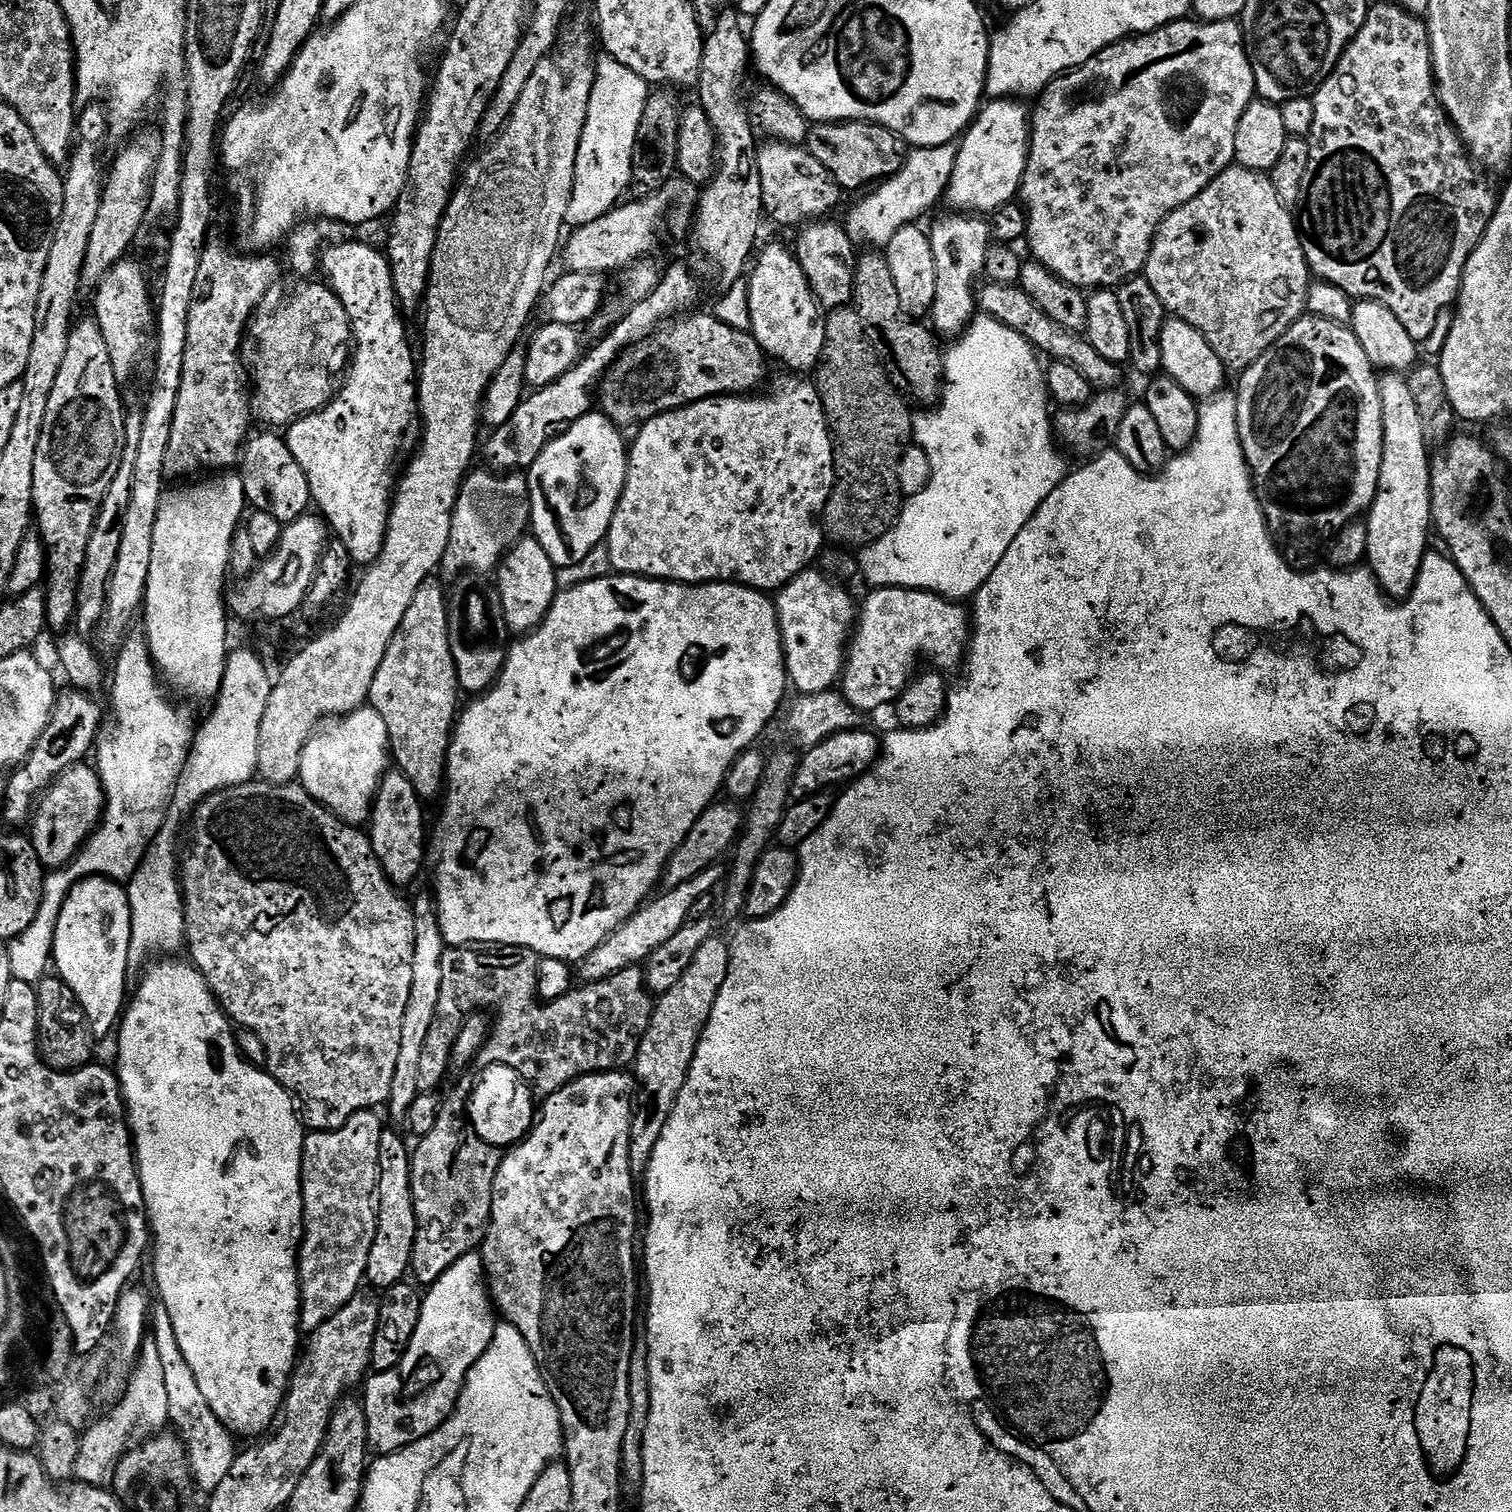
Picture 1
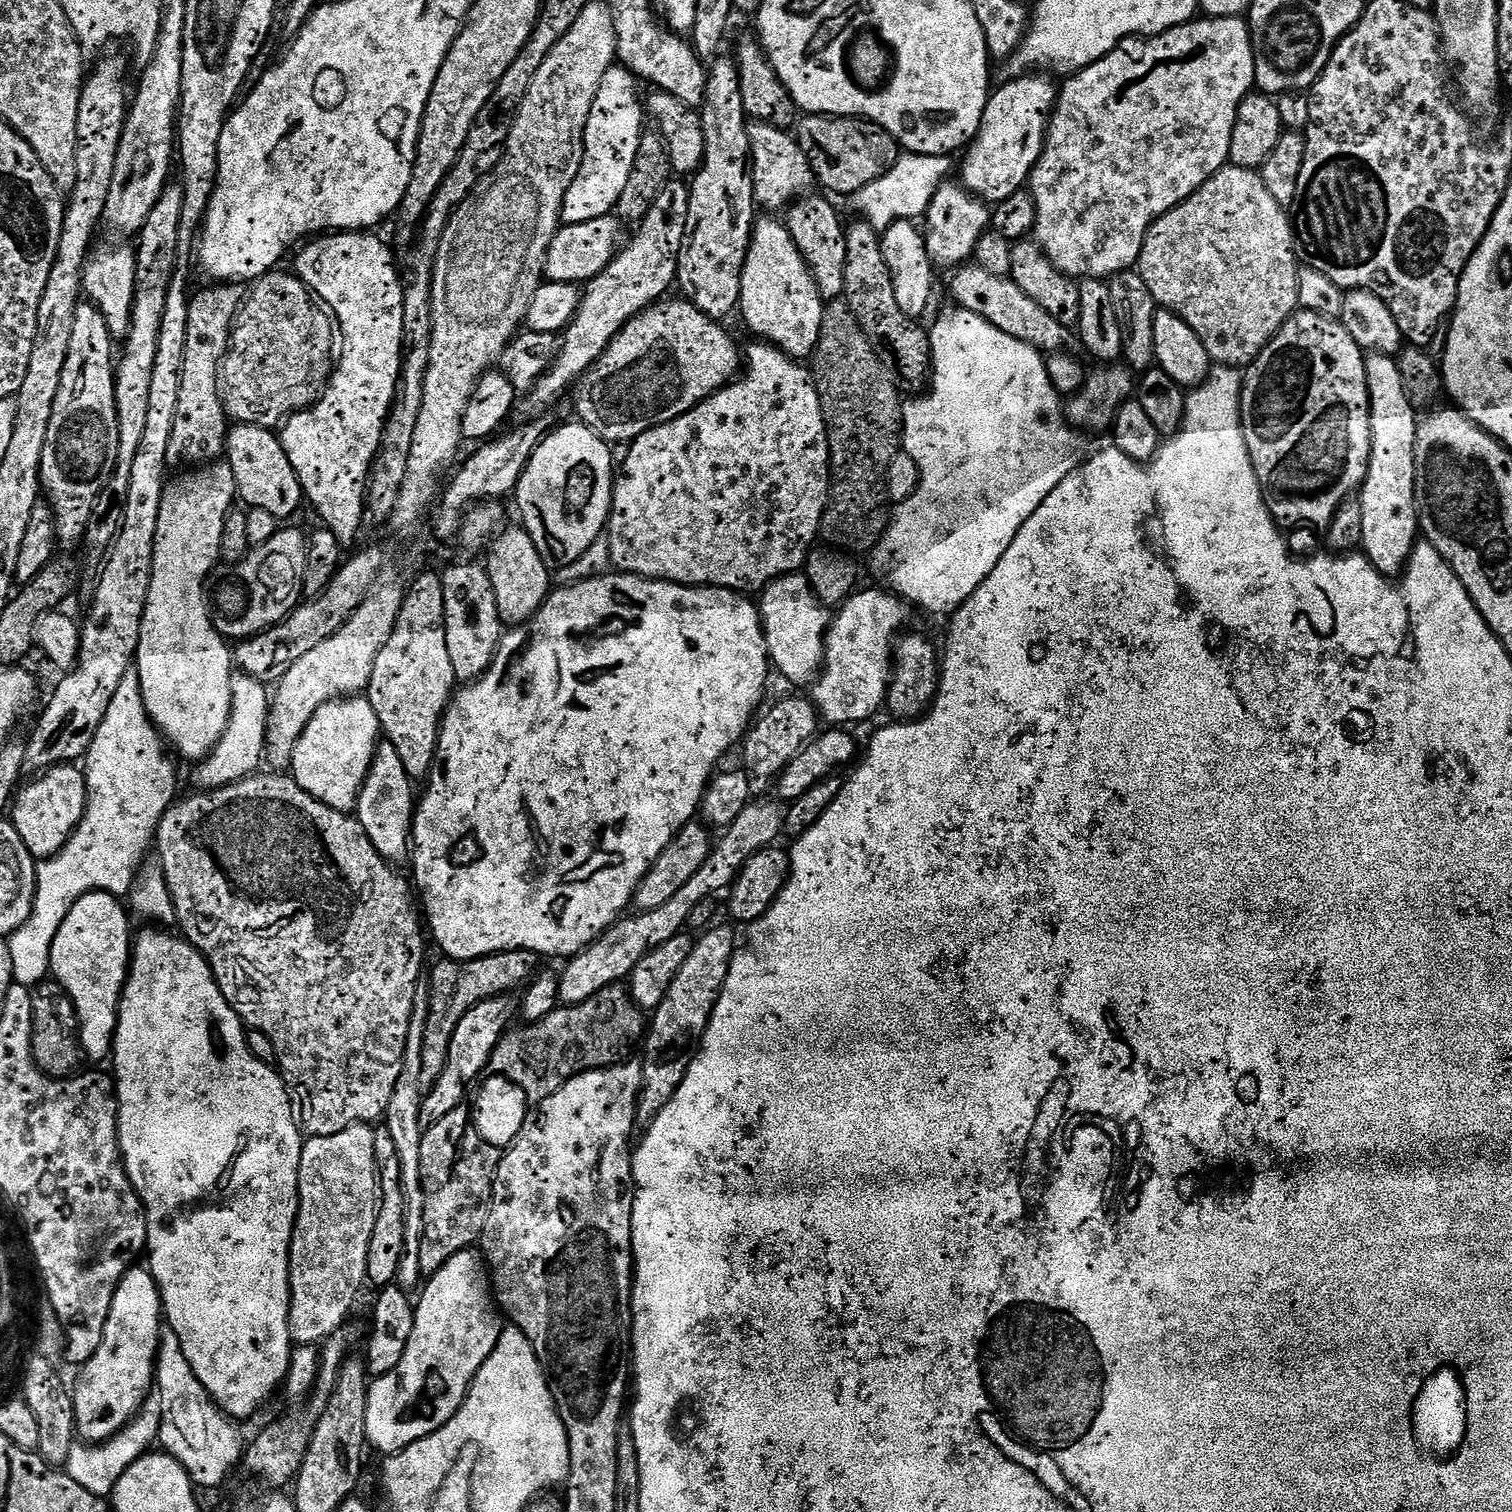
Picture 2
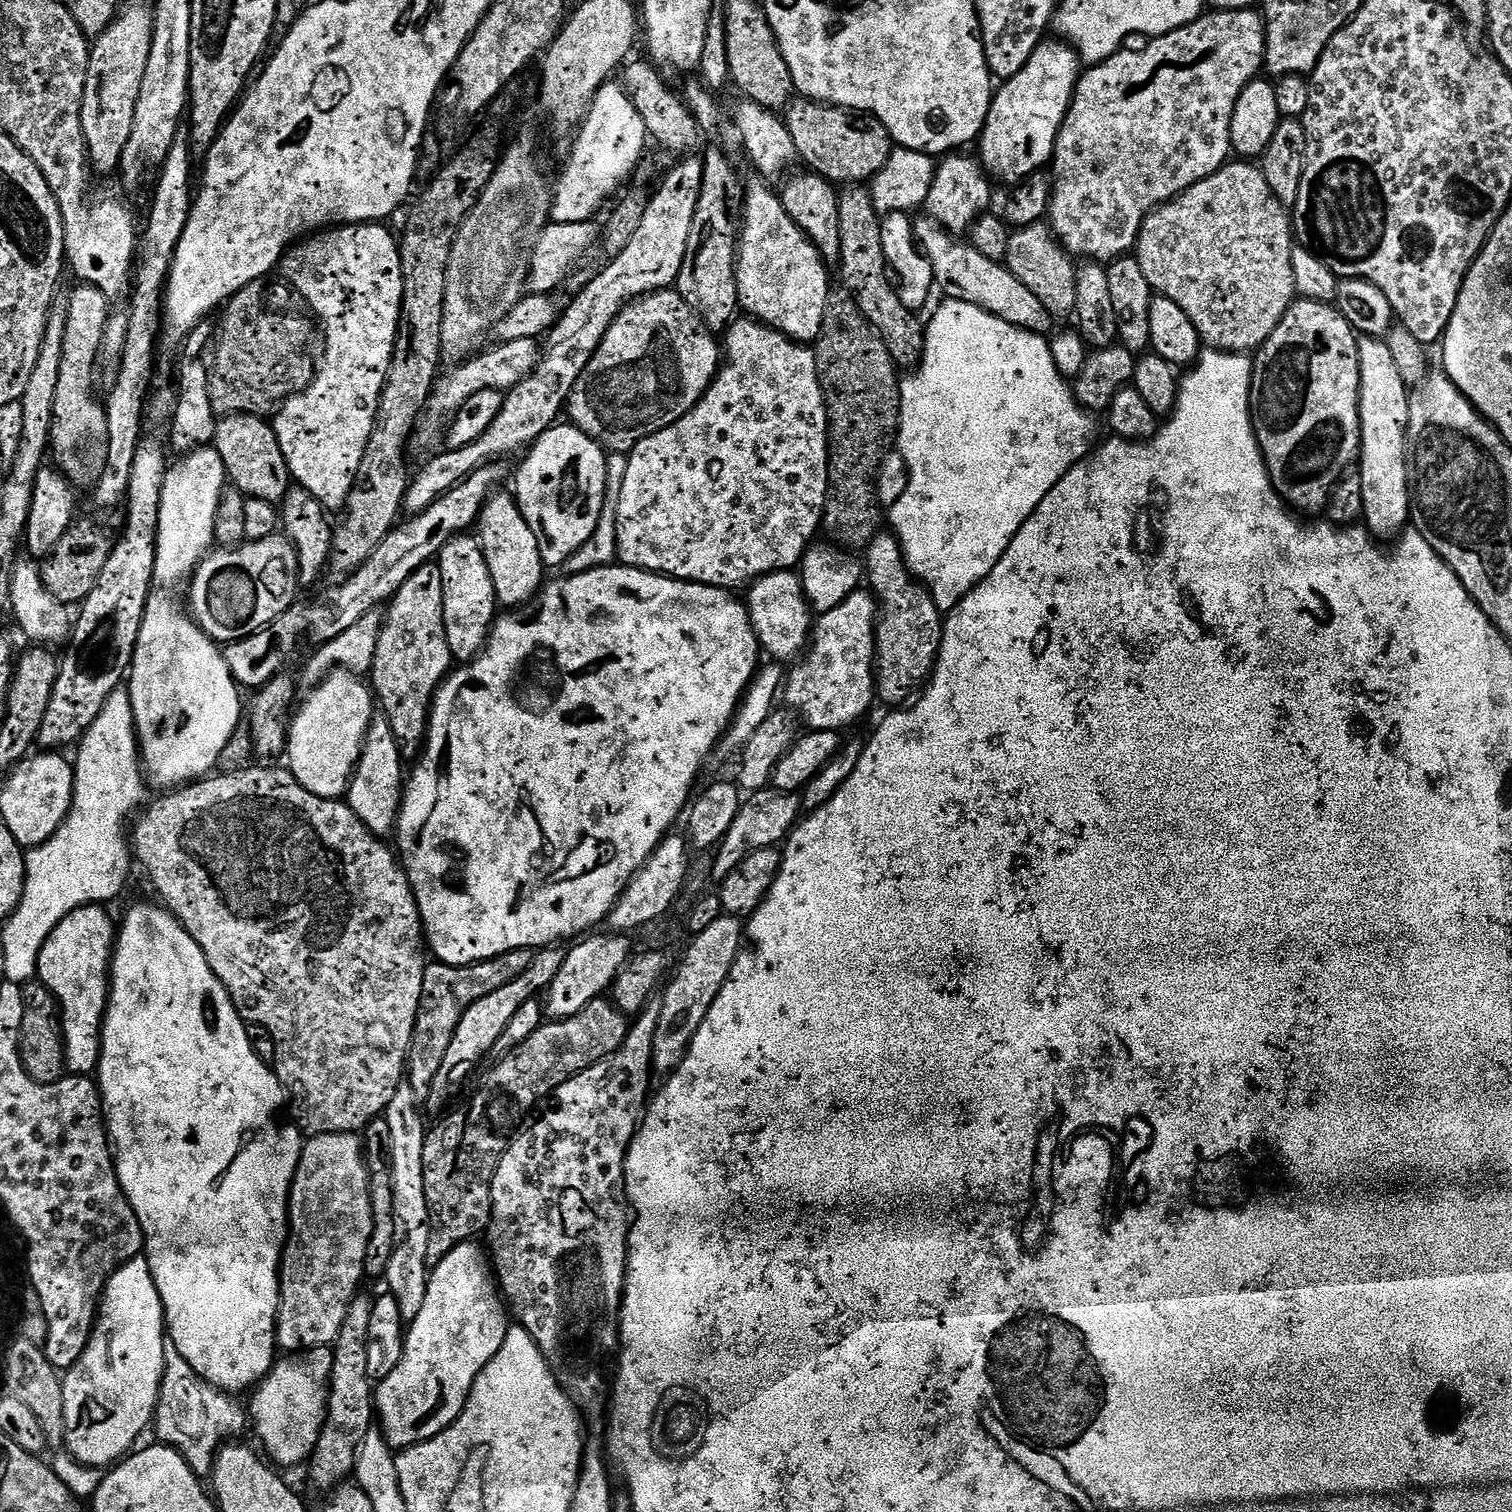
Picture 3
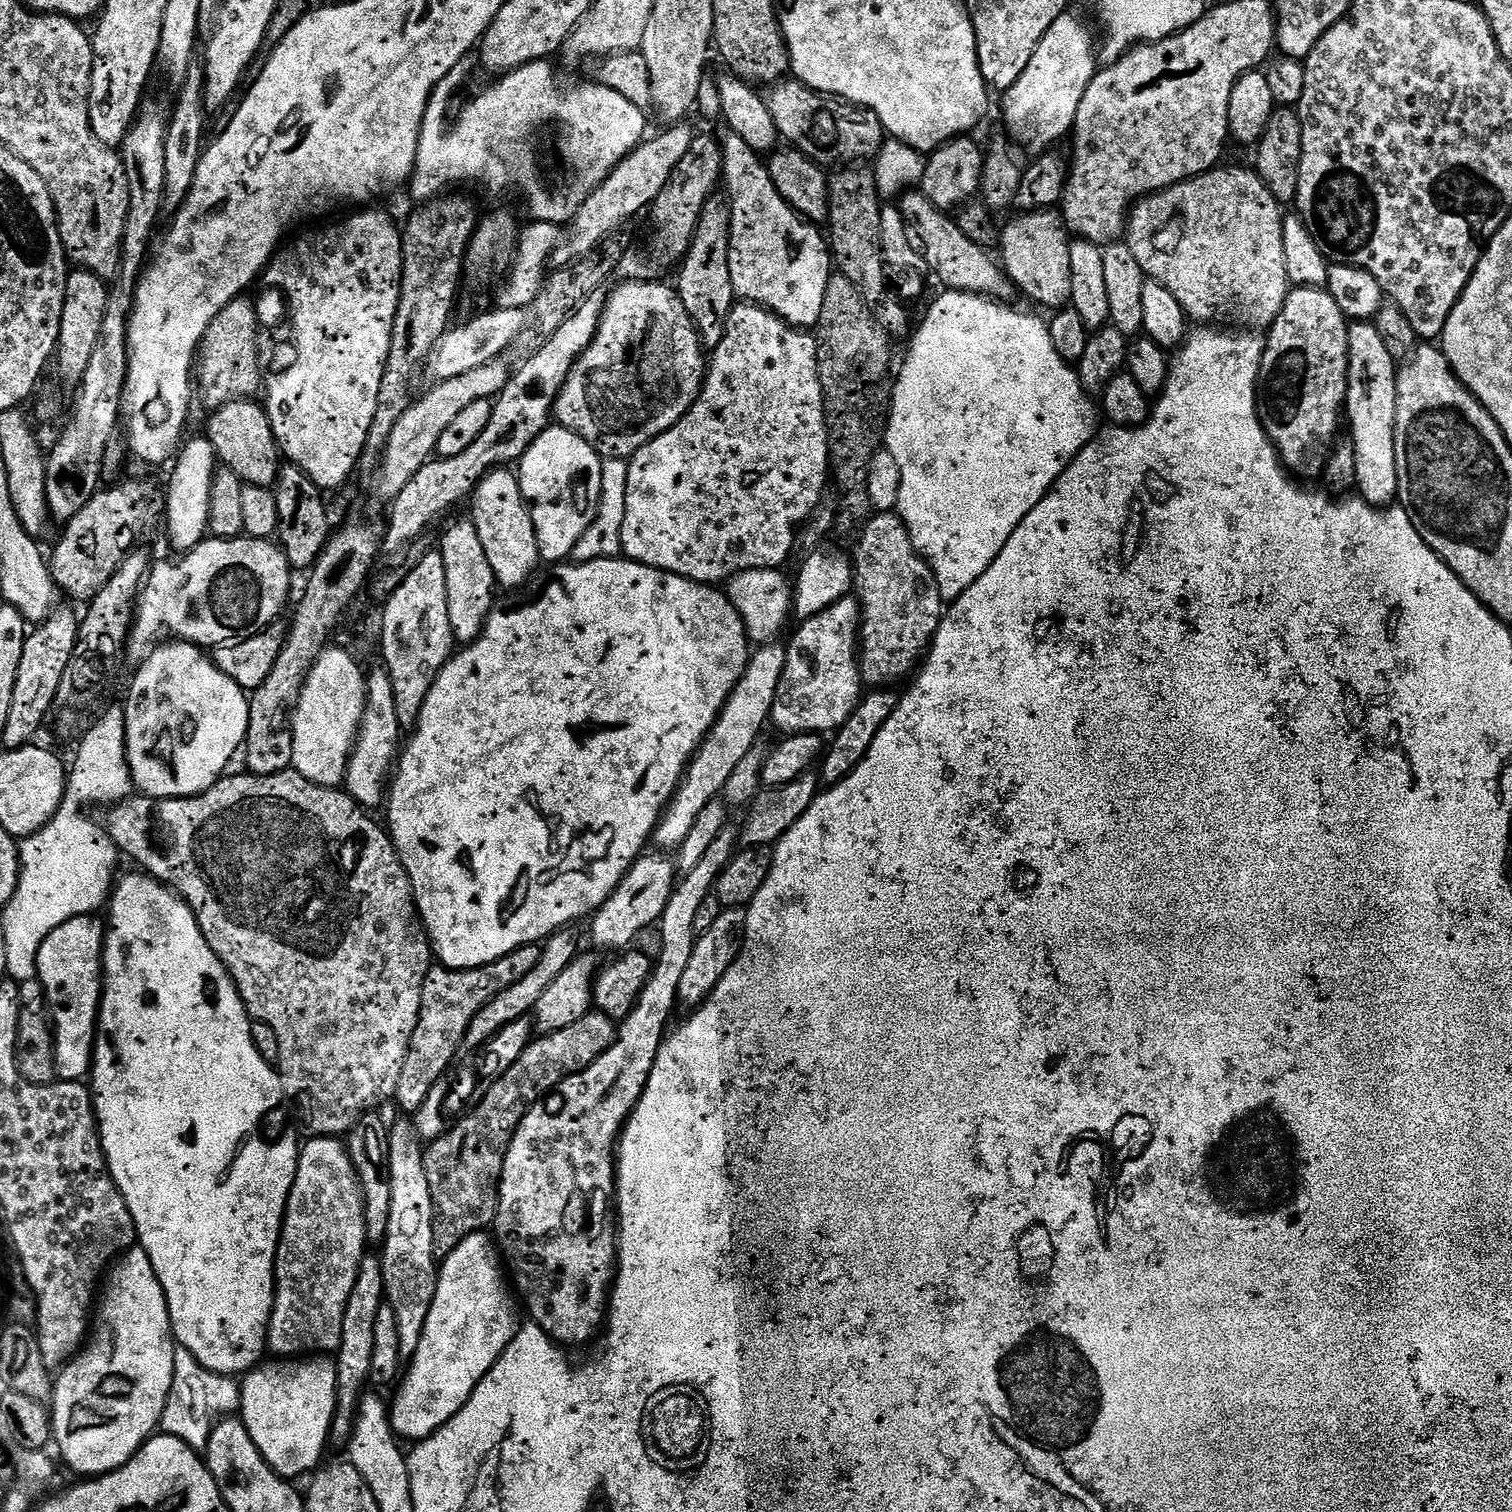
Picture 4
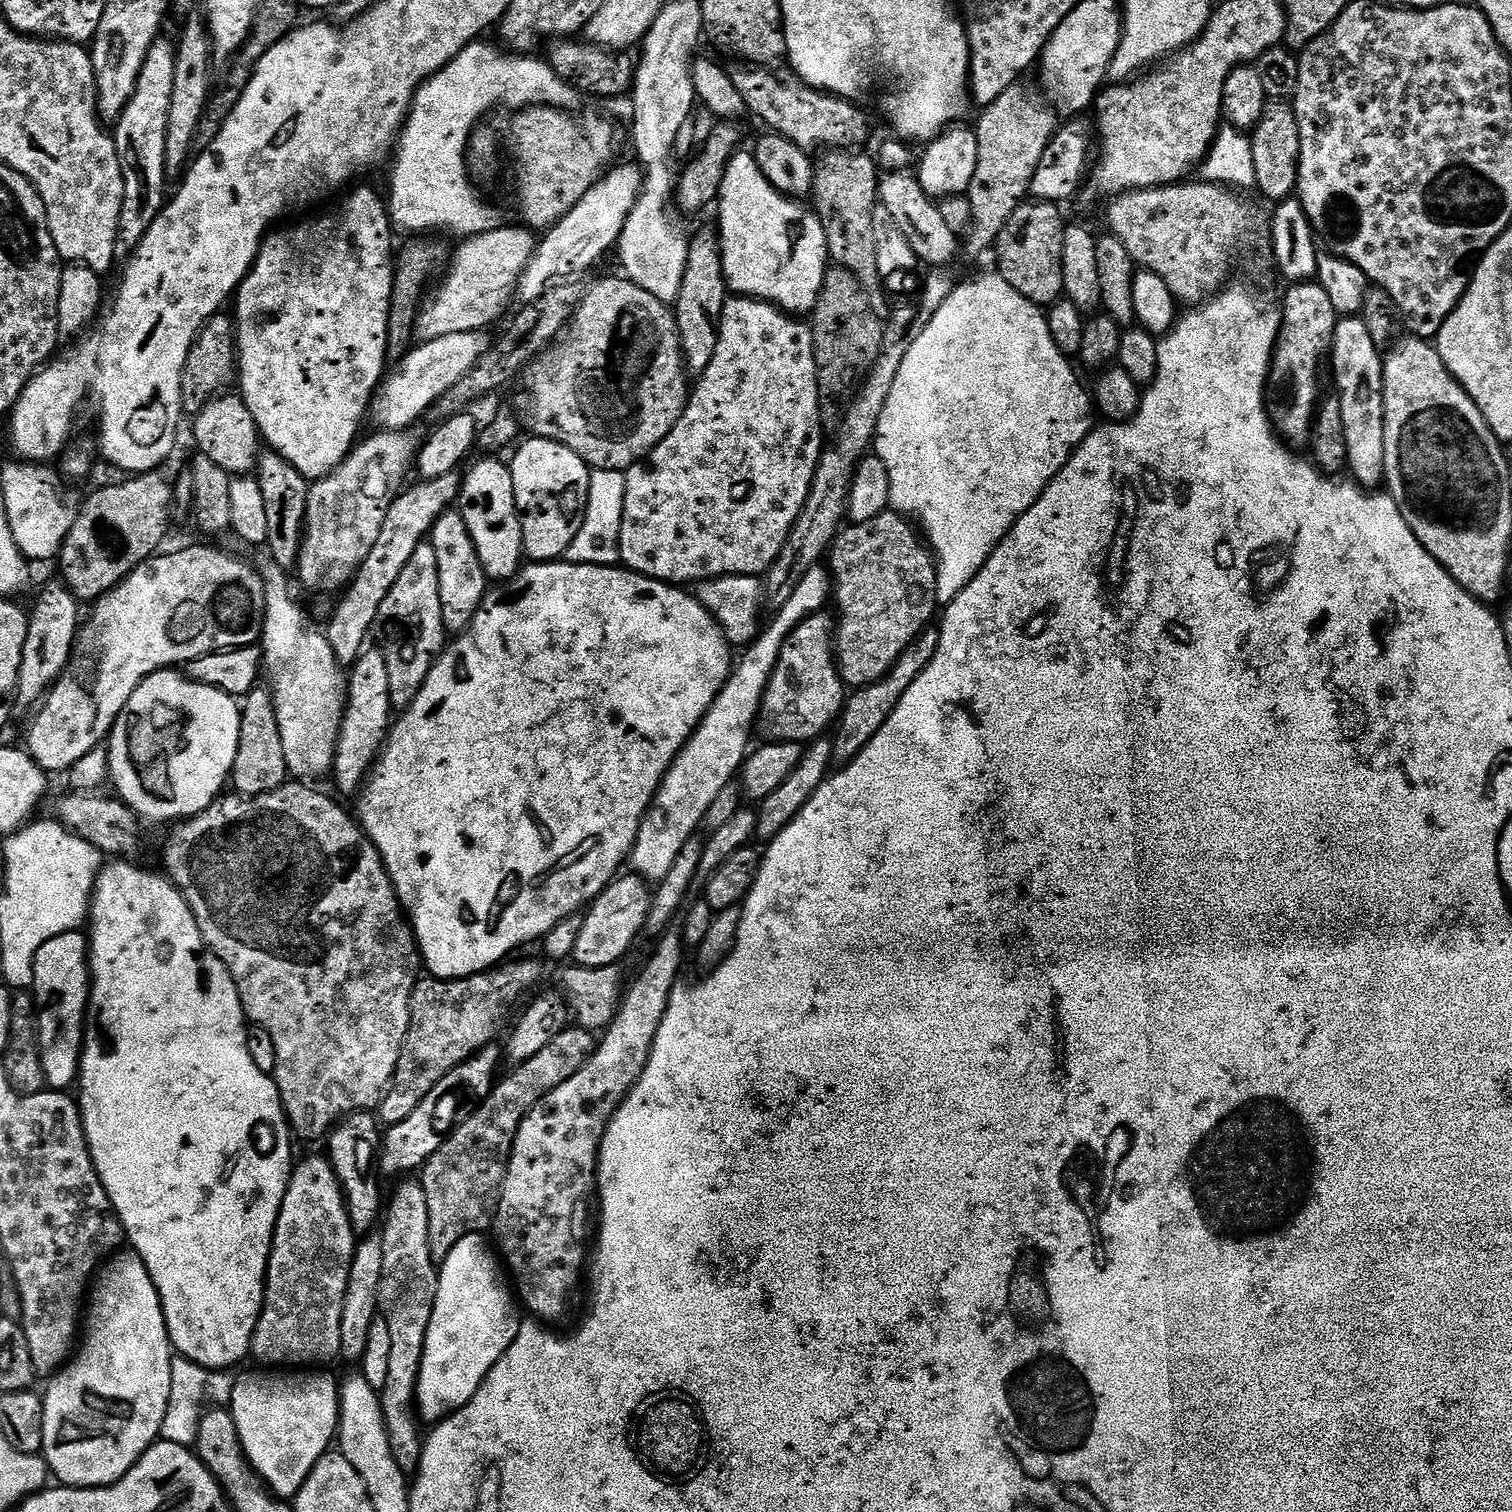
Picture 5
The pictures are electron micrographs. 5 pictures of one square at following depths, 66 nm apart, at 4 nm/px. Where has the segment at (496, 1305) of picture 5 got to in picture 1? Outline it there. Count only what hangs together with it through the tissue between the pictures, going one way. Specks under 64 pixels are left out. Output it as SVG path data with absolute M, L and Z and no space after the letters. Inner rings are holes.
M479 1251L468 1252L458 1258L458 1262L454 1262L454 1266L443 1272L423 1293L418 1326L414 1330L414 1338L410 1338L410 1346L402 1362L398 1362L398 1366L390 1370L367 1377L363 1385L365 1388L362 1403L368 1427L369 1449L376 1454L401 1452L407 1444L426 1438L431 1432L442 1427L456 1409L468 1371L490 1346L497 1327L498 1316L494 1311L484 1274L484 1257Z

